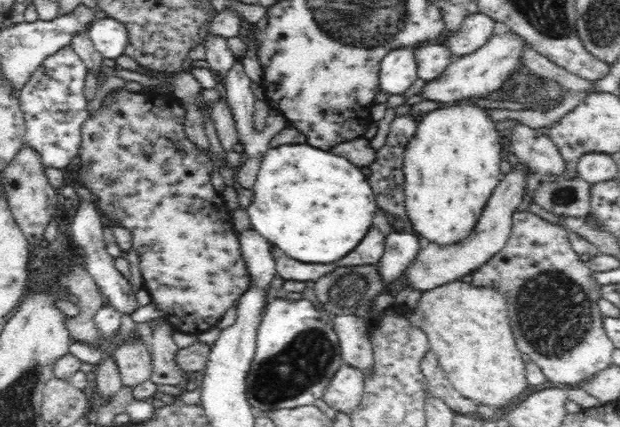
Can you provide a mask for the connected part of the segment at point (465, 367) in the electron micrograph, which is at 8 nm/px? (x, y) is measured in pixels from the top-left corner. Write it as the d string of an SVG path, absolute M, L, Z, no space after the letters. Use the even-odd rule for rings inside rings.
M461 281L449 282L425 291L419 306L410 310L410 313L408 323L426 333L431 351L438 357L438 363L451 385L463 397L469 398L478 406L487 405L497 411L509 407L515 401L515 397L525 393L525 389L529 387L526 364L510 326L508 302L497 289L473 286Z

